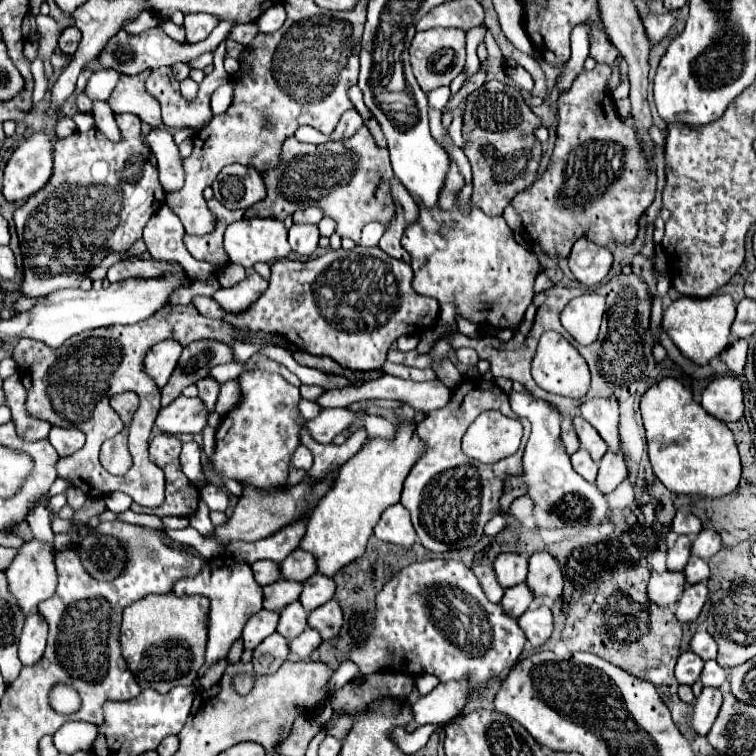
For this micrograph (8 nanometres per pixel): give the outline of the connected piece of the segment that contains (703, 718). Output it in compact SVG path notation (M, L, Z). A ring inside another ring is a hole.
M703 687L701 695L695 701L695 709L693 709L693 729L697 735L707 735L717 713L721 707L723 695L719 689L715 687Z

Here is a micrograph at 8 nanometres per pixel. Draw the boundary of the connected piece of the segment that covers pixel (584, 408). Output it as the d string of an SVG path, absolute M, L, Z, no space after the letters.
M613 395L609 399L603 399L603 397L587 399L587 403L579 405L579 415L597 429L597 433L609 445L611 451L619 451L621 415L619 415L619 401L613 399Z

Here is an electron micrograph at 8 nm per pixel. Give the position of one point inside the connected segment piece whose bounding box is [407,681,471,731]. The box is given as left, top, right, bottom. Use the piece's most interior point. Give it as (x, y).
(445, 701)

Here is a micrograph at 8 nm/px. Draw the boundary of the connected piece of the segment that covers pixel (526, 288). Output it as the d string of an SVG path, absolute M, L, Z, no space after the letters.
M419 203L419 209L419 219L411 227L407 227L401 239L403 247L413 257L413 289L421 295L435 297L439 303L455 303L459 315L475 321L481 327L505 327L507 323L517 323L533 301L533 281L541 271L537 255L529 253L527 247L519 245L513 239L513 233L509 231L503 217L487 217L473 205L471 215L463 215L457 205L453 207L453 211L441 211L439 207L425 209Z

